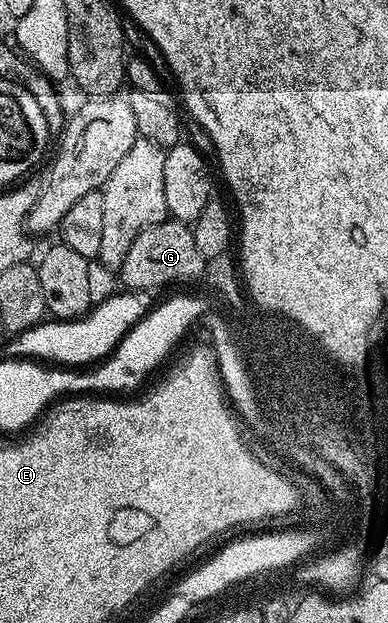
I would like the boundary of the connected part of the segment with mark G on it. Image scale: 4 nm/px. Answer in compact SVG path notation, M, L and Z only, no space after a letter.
M169 217L158 225L145 227L142 233L138 233L138 237L134 237L134 245L130 245L130 253L126 253L126 261L122 261L118 275L125 288L135 289L141 293L152 293L155 287L164 287L167 283L188 283L191 279L198 278L203 271L205 274L206 260L202 257L202 253L198 253L198 245L194 245L191 226Z

